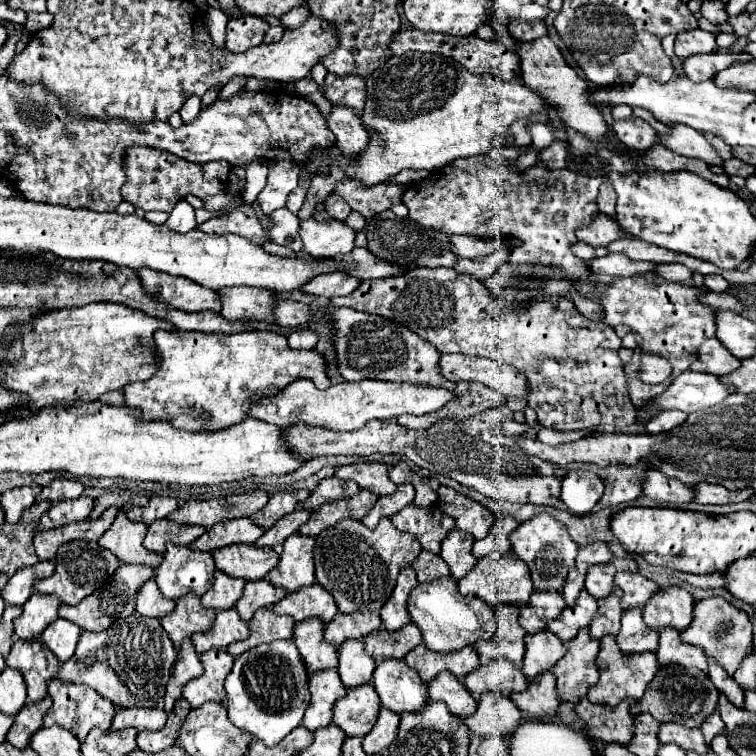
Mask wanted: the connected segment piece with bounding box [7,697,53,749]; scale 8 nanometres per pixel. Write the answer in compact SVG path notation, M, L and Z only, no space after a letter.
M45 697L37 703L25 703L23 709L15 715L15 723L13 727L9 729L9 735L7 735L7 741L19 749L27 747L29 741L31 741L31 735L43 725L43 717L45 713L49 711L51 707L51 697Z

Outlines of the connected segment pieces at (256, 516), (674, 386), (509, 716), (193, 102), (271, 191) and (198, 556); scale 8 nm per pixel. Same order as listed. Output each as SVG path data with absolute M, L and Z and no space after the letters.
M279 491L279 493L273 493L269 503L251 515L251 521L257 523L259 527L263 529L269 529L277 519L281 519L283 515L291 513L293 509L297 509L297 505L309 497L309 491L293 491L293 493L287 493L287 491Z
M685 371L665 389L663 395L659 395L657 403L661 409L693 413L721 403L731 393L735 393L735 387L721 383L717 375Z
M487 691L479 697L479 707L473 715L463 719L471 733L483 737L493 733L511 733L521 719L515 703L501 695L501 691Z
M191 95L191 97L183 103L183 107L179 109L183 123L185 123L185 121L191 123L191 121L199 115L199 111L201 111L201 97L197 97L197 95Z
M273 161L269 167L269 177L265 189L259 193L257 201L265 215L281 209L287 203L289 193L297 187L299 165L293 161Z
M171 543L167 545L163 563L155 573L155 581L163 597L177 599L187 593L203 595L215 579L213 573L215 561L211 553Z

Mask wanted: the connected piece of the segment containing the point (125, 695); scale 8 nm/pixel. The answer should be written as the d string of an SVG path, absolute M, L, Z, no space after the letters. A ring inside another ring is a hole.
M131 613L101 633L83 631L75 655L61 665L57 677L93 687L101 697L115 703L115 707L159 707L163 705L165 685L175 659L177 651L161 623Z

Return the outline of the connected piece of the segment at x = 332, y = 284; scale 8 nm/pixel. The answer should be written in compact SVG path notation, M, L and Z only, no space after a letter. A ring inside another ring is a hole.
M331 273L331 275L319 275L319 279L311 279L311 283L307 283L301 293L307 295L323 295L323 297L335 297L335 295L349 295L351 291L355 291L359 287L359 279L353 275L345 275L345 273Z

